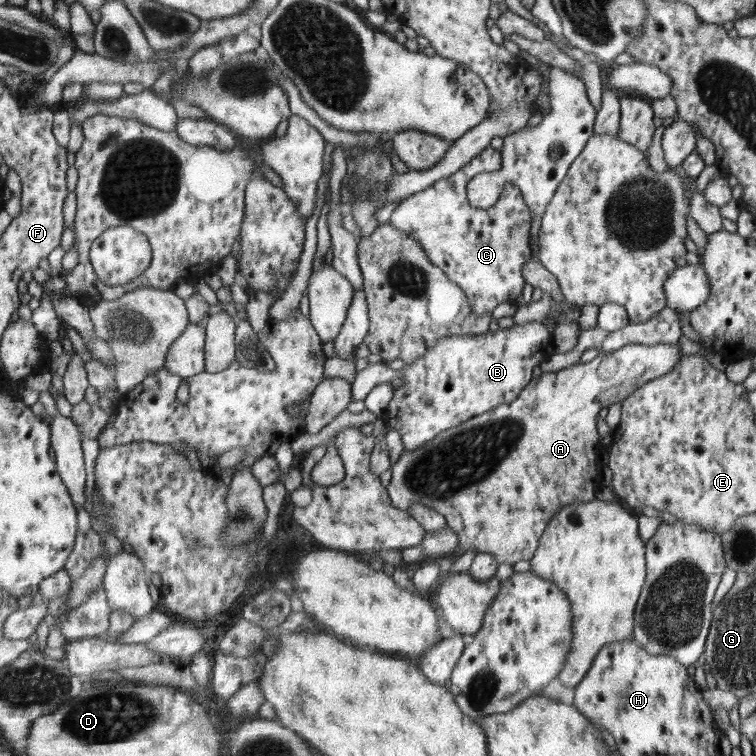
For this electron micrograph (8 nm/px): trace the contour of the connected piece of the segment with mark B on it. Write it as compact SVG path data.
M529 322L474 336L444 336L425 356L404 366L400 386L383 414L388 429L402 436L403 452L418 450L441 432L518 398L534 366L544 362L550 334L544 323Z

